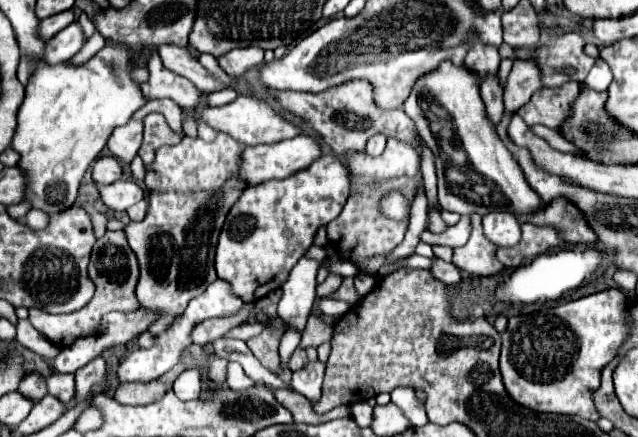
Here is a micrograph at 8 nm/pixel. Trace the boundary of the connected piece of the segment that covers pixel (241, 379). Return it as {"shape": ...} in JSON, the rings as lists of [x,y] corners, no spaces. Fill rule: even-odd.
{"shape":[[[230,364],[228,366],[228,374],[230,374],[230,386],[234,390],[244,390],[244,388],[250,388],[254,382],[244,374],[244,370],[240,368],[240,364]]]}

